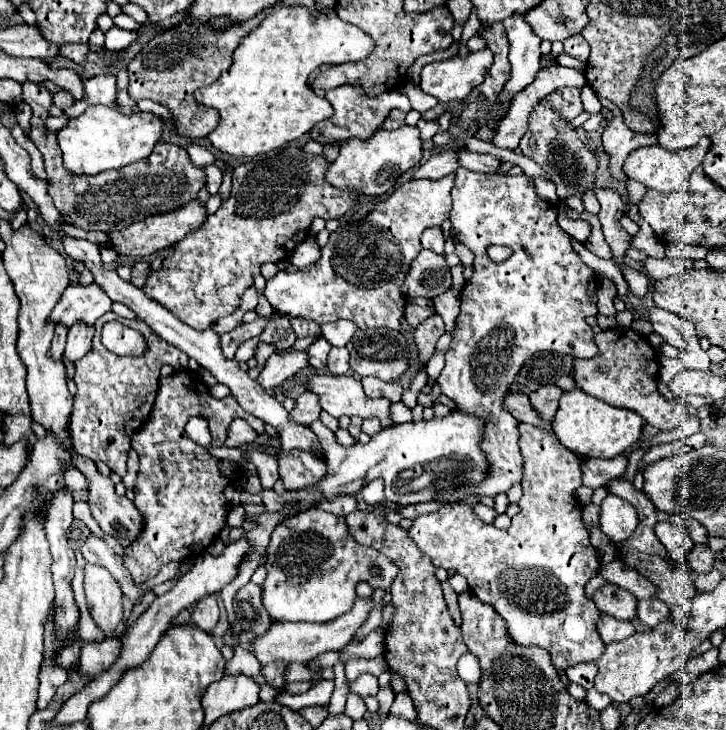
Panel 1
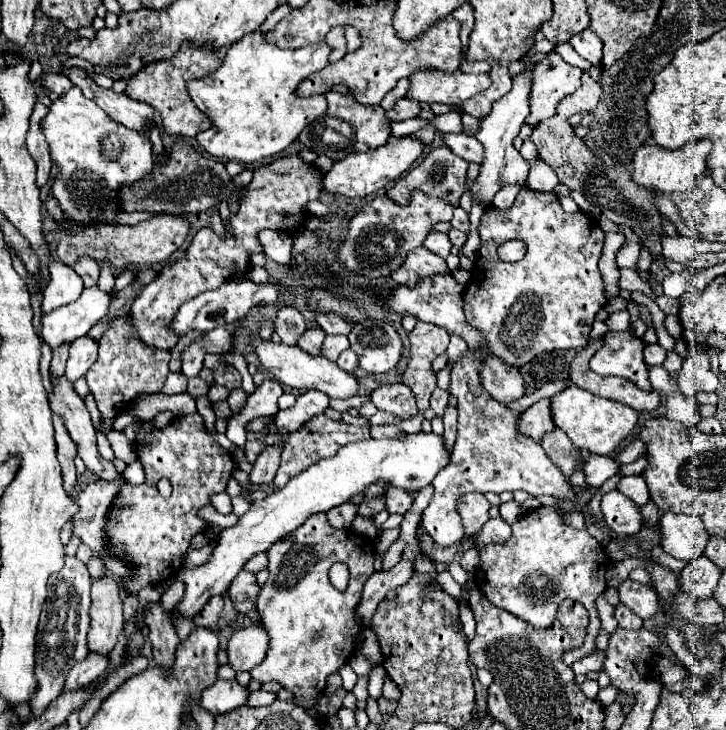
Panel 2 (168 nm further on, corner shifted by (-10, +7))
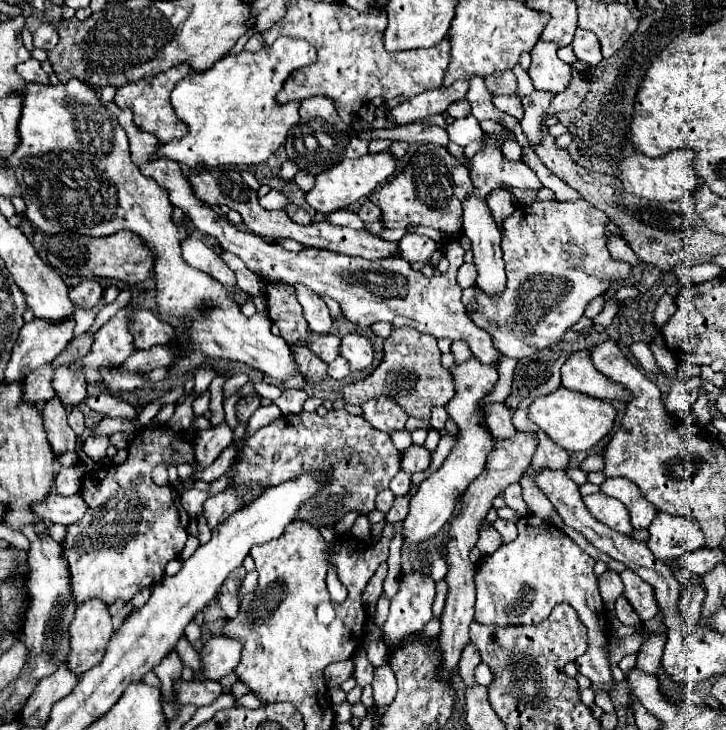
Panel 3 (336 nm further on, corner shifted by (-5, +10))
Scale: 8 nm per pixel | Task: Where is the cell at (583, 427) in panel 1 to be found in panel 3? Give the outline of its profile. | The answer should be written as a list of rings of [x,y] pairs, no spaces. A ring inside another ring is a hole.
[[[559,386],[555,392],[539,396],[531,402],[529,406],[529,418],[545,432],[553,442],[563,446],[569,452],[581,452],[581,450],[591,450],[597,446],[611,430],[617,418],[617,410],[599,398],[591,398],[581,392],[567,390]]]

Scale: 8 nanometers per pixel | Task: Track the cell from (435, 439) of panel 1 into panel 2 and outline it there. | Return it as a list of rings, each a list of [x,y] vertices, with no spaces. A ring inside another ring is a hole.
[[[434,433],[406,435],[404,439],[366,439],[344,445],[334,457],[322,459],[308,467],[300,475],[292,477],[282,489],[268,495],[262,501],[252,501],[248,513],[244,513],[236,525],[220,531],[216,547],[206,563],[194,569],[182,571],[184,597],[178,601],[176,611],[182,617],[196,617],[204,605],[216,597],[224,595],[234,581],[234,577],[244,569],[244,565],[258,553],[268,551],[278,539],[290,535],[298,529],[310,515],[330,511],[336,505],[346,503],[356,493],[362,493],[370,483],[382,479],[394,487],[408,493],[420,491],[430,485],[440,469],[448,465],[448,451],[444,449],[442,437]]]

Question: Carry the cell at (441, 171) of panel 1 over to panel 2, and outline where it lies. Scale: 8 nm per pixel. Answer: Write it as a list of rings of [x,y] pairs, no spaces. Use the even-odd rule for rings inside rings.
[[[446,145],[438,147],[438,149],[432,149],[422,161],[420,165],[416,165],[414,169],[408,171],[408,175],[400,177],[388,191],[386,195],[394,201],[394,203],[400,203],[400,205],[408,205],[410,203],[410,195],[414,191],[422,191],[430,197],[440,197],[442,201],[448,201],[452,207],[458,207],[460,205],[460,197],[464,195],[466,191],[466,169],[468,169],[468,163],[454,155]]]

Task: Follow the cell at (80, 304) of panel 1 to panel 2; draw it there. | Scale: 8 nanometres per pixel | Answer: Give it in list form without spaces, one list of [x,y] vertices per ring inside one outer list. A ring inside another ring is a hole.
[[[98,287],[82,291],[78,301],[54,309],[42,317],[40,339],[56,349],[60,345],[72,345],[78,337],[84,337],[106,313],[112,297]]]

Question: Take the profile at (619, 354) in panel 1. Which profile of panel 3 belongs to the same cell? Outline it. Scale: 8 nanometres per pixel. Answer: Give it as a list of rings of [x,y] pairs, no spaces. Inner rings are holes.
[[[577,350],[573,352],[565,364],[561,366],[561,386],[573,390],[573,392],[583,392],[593,398],[601,400],[623,400],[629,402],[633,394],[625,390],[625,386],[609,380],[605,374],[601,374],[593,362],[589,350]]]

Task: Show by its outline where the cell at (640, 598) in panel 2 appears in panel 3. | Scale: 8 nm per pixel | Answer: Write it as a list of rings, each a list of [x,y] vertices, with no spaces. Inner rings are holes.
[[[625,570],[621,574],[621,580],[625,584],[625,596],[629,600],[629,604],[635,608],[635,612],[639,614],[641,620],[649,620],[653,618],[657,612],[659,612],[659,606],[655,602],[655,596],[653,596],[653,588],[643,582],[635,572],[631,570]]]

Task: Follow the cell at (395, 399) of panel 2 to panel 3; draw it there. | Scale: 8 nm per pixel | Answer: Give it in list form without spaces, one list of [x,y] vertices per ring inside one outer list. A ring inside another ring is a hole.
[[[377,396],[377,398],[371,398],[369,402],[361,404],[363,408],[363,418],[383,430],[383,432],[391,432],[391,430],[403,430],[405,428],[405,422],[409,418],[409,414],[389,396]]]

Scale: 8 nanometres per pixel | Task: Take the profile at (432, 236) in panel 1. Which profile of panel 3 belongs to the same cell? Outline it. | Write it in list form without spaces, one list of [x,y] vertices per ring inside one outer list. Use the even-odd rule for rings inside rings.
[[[407,234],[399,240],[399,250],[401,258],[405,258],[407,262],[427,262],[435,254],[437,242],[433,242],[427,236]]]

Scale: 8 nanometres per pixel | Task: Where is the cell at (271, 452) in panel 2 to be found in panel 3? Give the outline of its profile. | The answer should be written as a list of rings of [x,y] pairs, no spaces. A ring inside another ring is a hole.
[[[225,488],[221,494],[217,496],[211,496],[205,504],[203,504],[203,510],[205,510],[205,518],[207,518],[207,524],[209,528],[211,526],[217,526],[219,522],[223,522],[225,518],[229,518],[229,514],[233,514],[235,510],[241,508],[241,496],[237,494],[237,490],[233,488]]]

